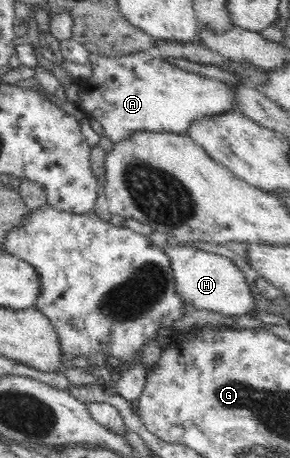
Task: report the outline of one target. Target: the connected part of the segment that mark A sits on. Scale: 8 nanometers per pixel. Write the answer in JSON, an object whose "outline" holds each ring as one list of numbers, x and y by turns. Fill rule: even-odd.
{"outline":[[155,51,130,52,126,56,89,56,91,76,74,98,77,109,101,123,106,140,117,143,136,131,186,134,191,122,236,111,234,86,185,71,163,60]]}

